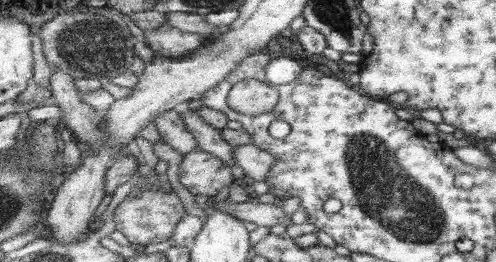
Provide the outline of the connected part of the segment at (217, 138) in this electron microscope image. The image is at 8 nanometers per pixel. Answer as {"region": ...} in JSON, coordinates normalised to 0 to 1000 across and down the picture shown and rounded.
{"region":[[[379,416],[365,443],[369,443],[369,458],[373,458],[381,500],[401,538],[401,565],[429,584],[433,599],[450,607],[470,645],[470,660],[478,683],[494,683],[500,672],[494,649],[474,618],[474,603],[470,603],[474,565],[454,538],[444,492],[421,477],[421,469],[413,469],[409,447],[393,416]]]}

